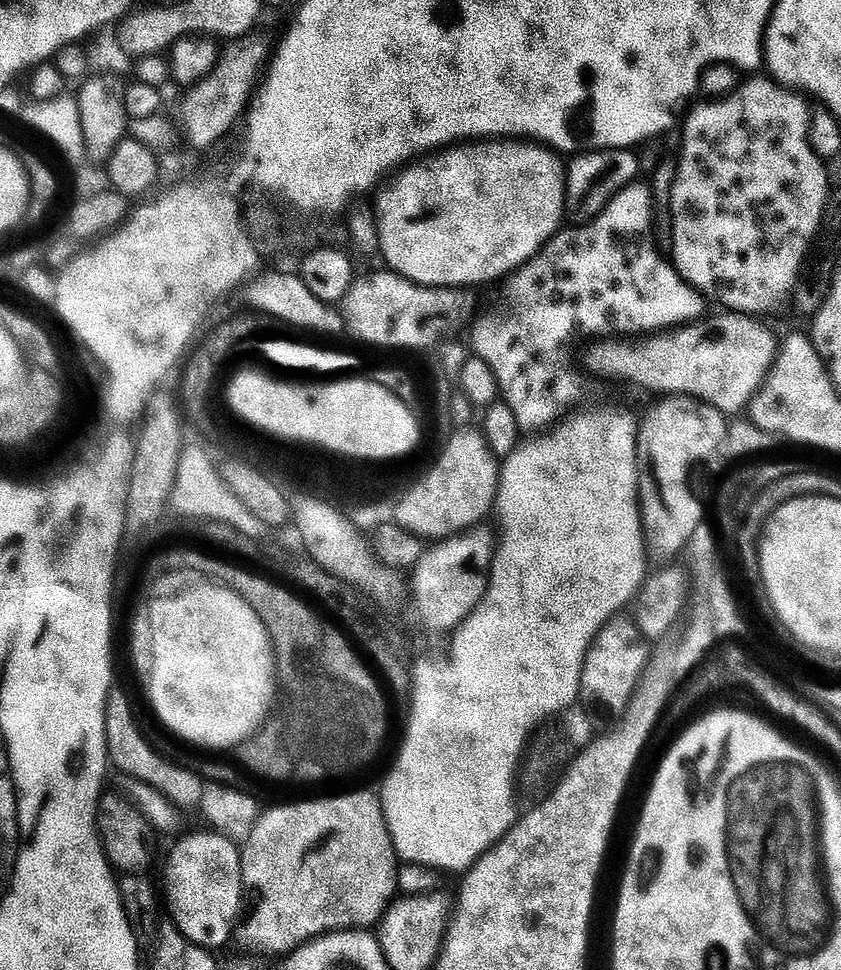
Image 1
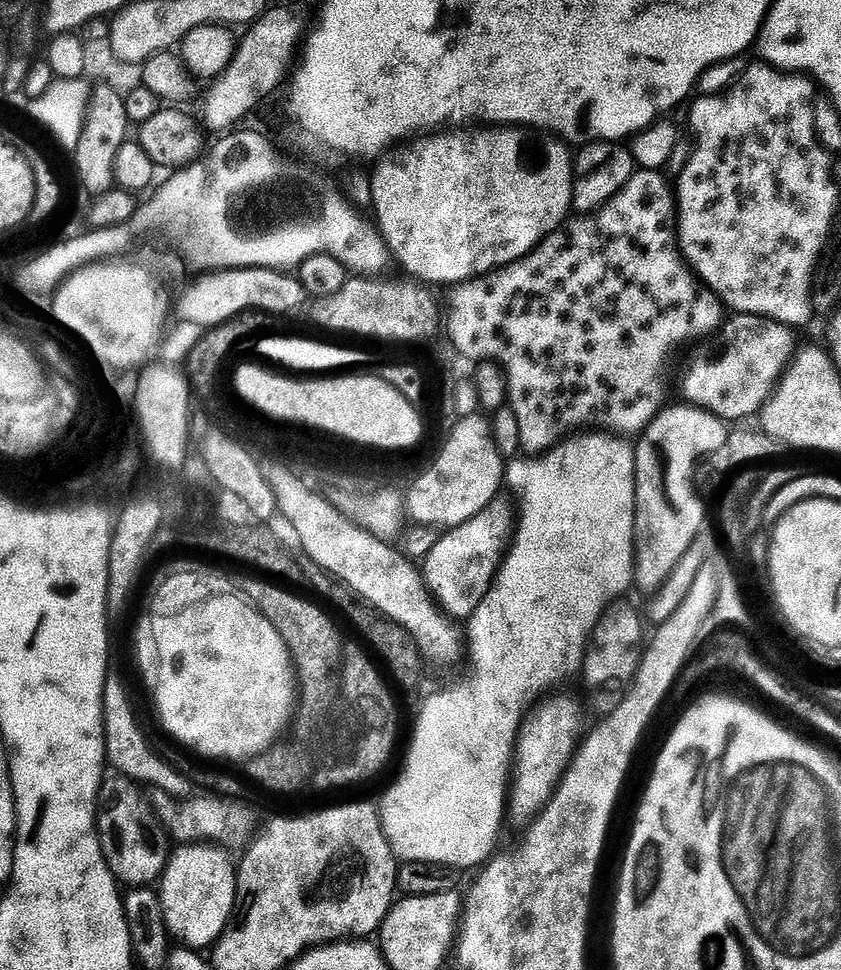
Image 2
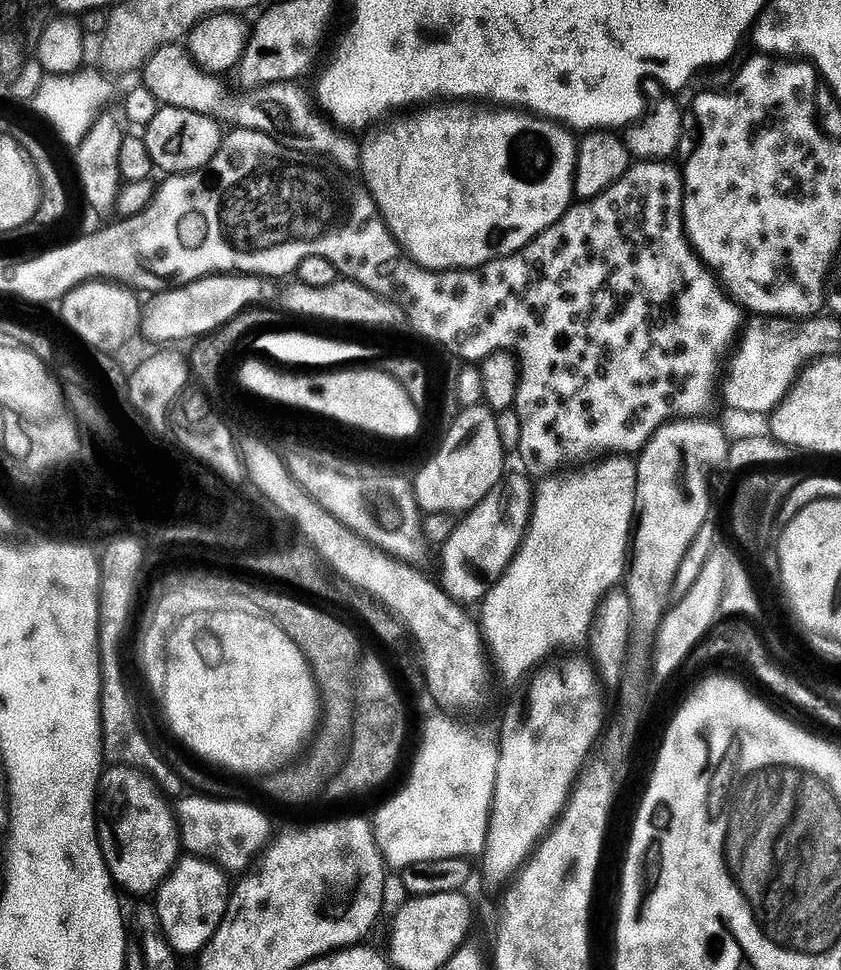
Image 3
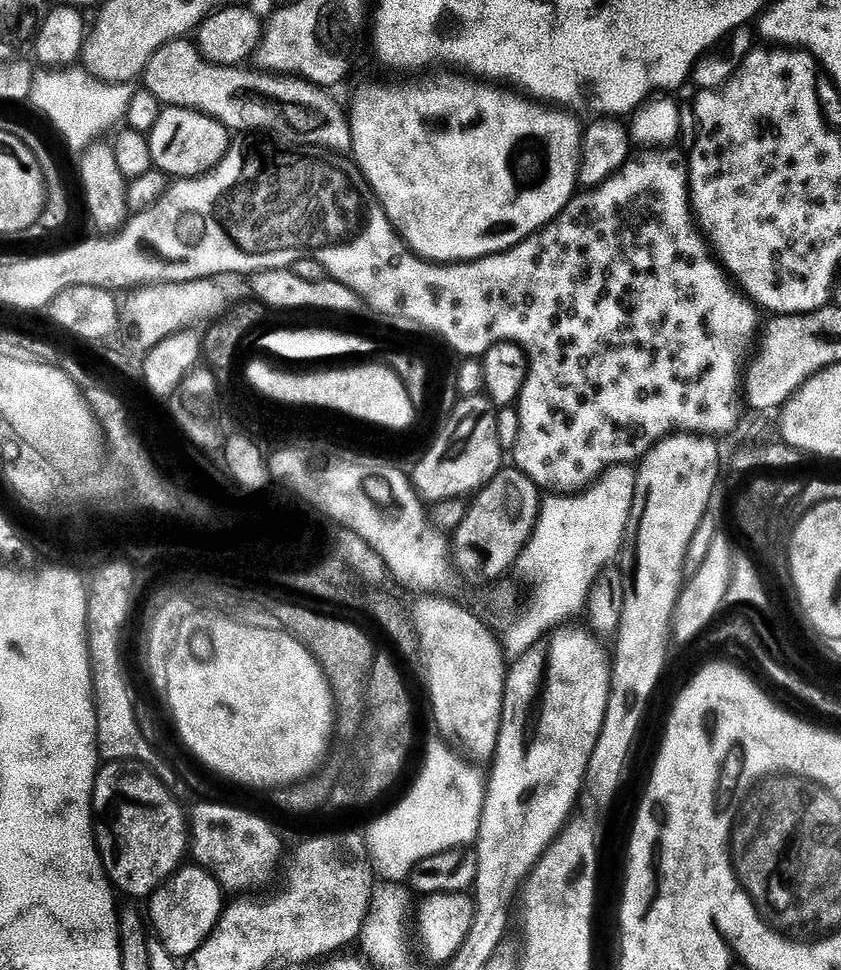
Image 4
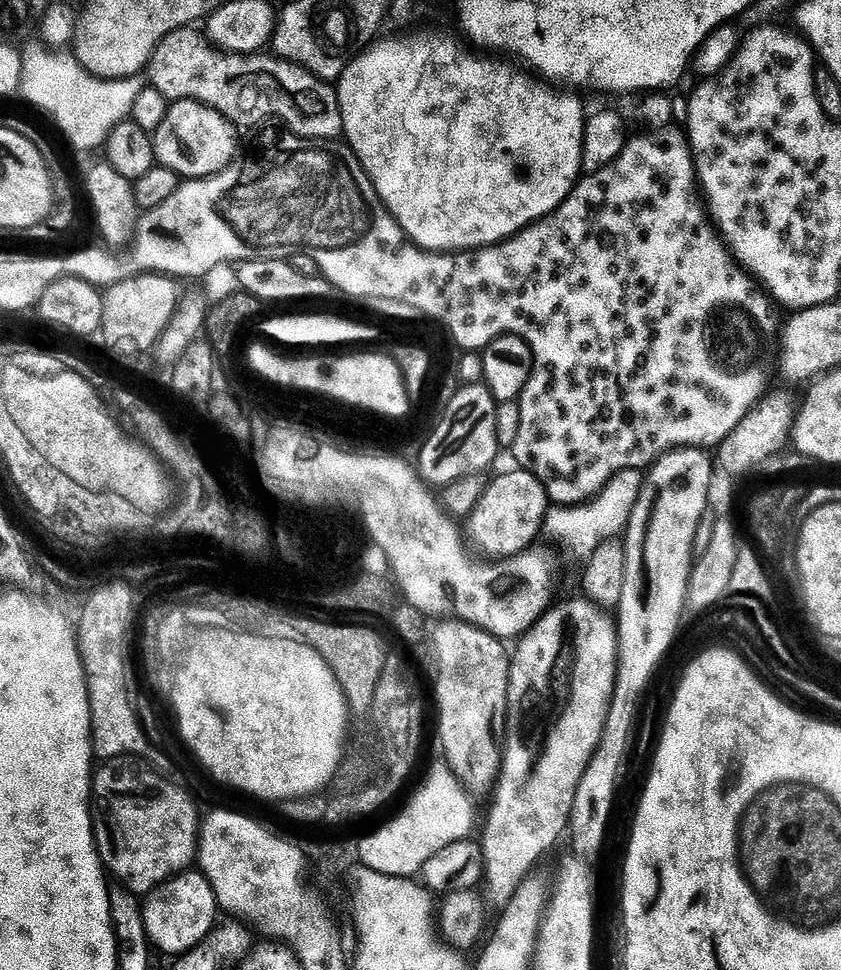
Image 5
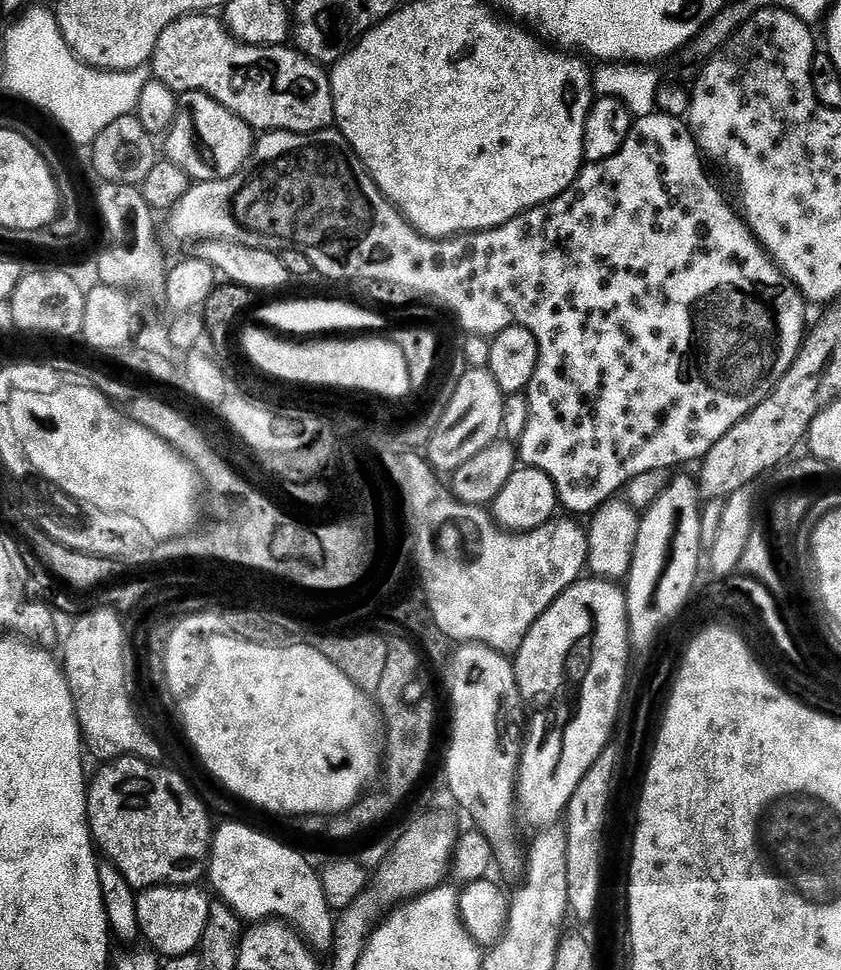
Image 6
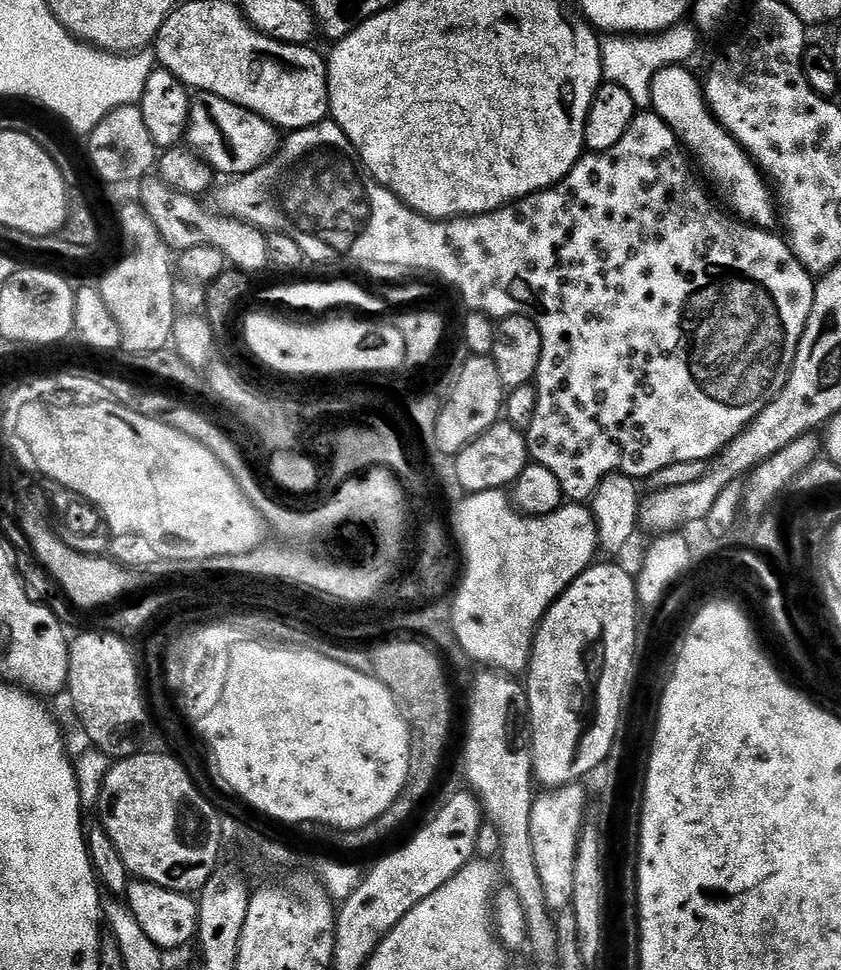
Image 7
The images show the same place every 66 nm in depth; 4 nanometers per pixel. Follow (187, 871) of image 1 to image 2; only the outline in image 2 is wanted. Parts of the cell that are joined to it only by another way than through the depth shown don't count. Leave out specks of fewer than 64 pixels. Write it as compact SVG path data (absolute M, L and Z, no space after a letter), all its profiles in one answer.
M204 842L176 849L158 881L158 895L168 935L173 941L180 940L176 942L189 950L208 950L220 939L236 911L238 868L228 852Z

